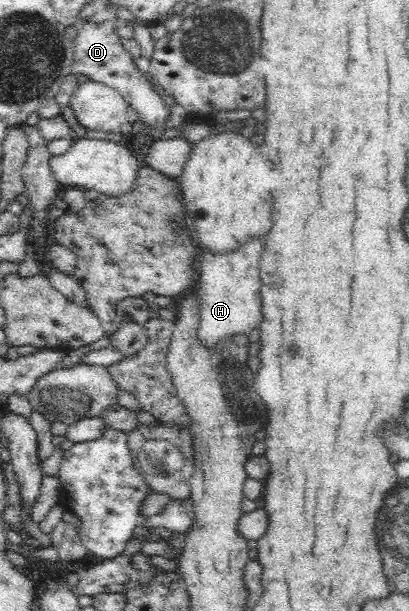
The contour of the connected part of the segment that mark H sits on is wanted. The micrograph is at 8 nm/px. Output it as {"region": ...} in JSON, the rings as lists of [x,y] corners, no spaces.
{"region":[[[248,239],[236,251],[215,254],[201,250],[197,299],[199,300],[200,323],[197,331],[199,341],[205,347],[215,347],[221,339],[238,334],[250,334],[262,323],[260,262],[263,241]]]}

